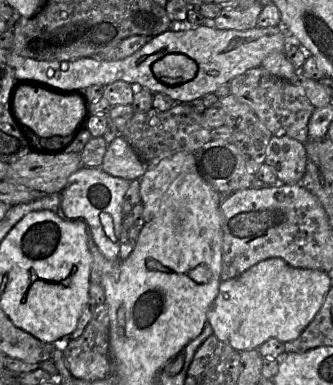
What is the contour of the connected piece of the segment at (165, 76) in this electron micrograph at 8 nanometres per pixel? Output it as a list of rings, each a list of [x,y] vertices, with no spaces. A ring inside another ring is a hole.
[[[167,54],[152,65],[154,75],[168,86],[191,81],[197,74],[196,62],[185,54]]]

